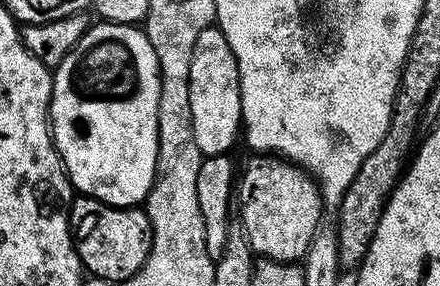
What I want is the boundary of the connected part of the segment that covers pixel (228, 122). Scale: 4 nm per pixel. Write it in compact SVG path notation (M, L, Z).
M213 25L198 33L194 57L190 57L190 117L194 121L194 141L201 156L226 155L242 131L244 101L238 77L238 61L230 41Z

